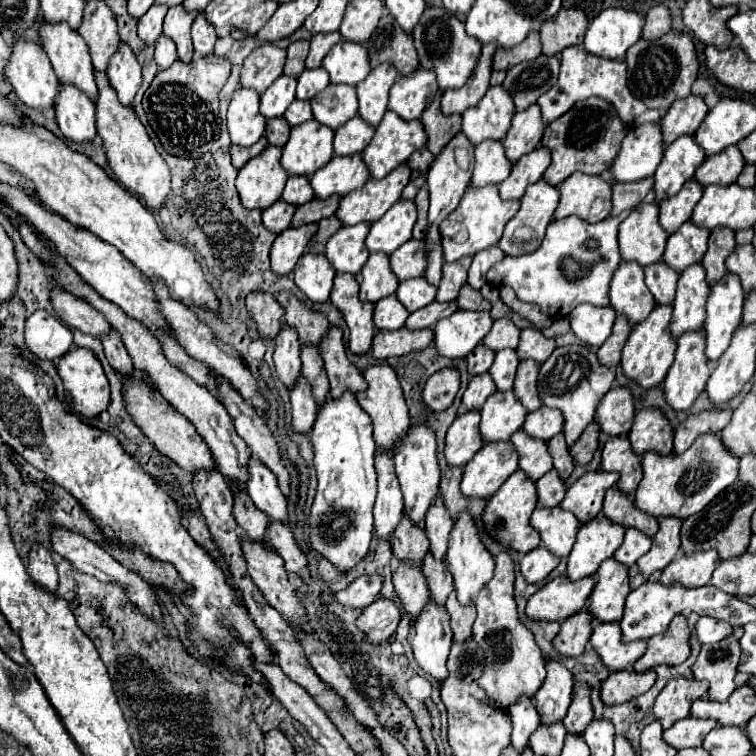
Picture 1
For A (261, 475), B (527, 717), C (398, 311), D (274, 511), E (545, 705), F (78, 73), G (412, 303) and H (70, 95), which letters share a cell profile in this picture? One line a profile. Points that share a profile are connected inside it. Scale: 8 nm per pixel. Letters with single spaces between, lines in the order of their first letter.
A D
B
C
E
F
G
H

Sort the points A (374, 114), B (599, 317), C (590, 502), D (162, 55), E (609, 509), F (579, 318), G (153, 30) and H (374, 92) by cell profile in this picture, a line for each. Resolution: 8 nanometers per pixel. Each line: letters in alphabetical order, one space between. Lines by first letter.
A H
B F
C
D
E
G

